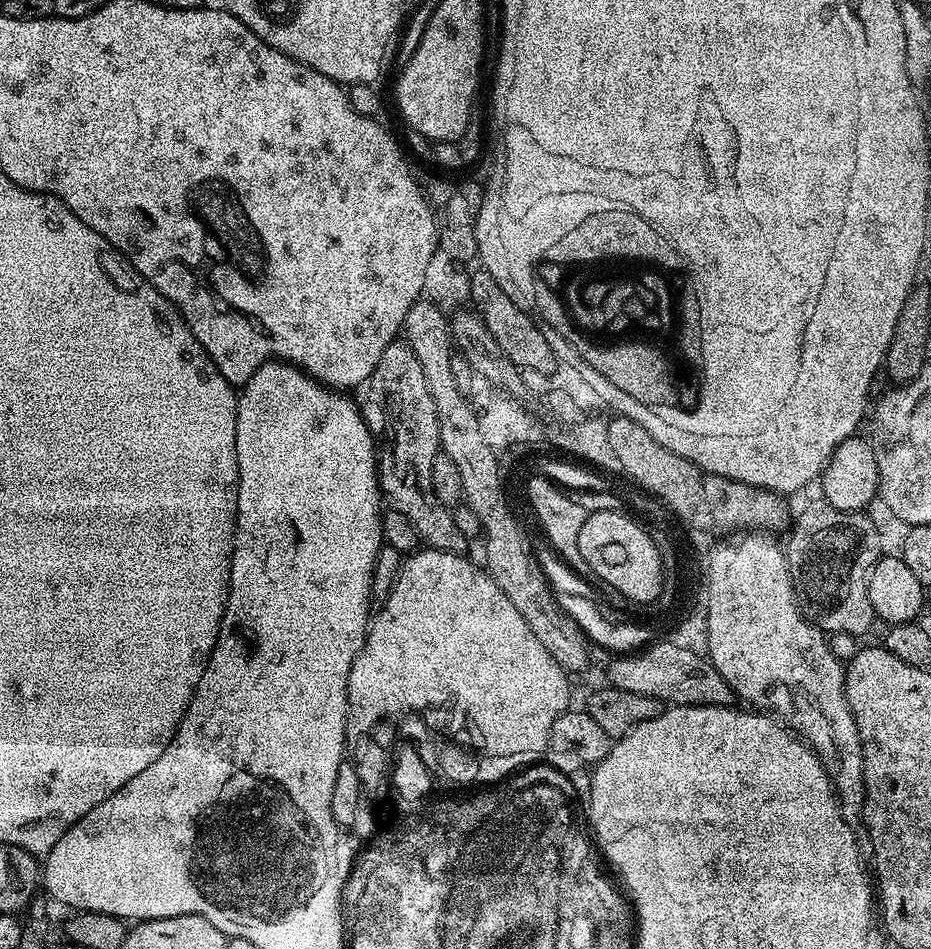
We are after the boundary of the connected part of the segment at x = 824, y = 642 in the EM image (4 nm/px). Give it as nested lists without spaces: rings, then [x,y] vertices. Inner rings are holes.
[[[748,530],[743,534],[736,534],[731,537],[730,542],[725,542],[722,545],[716,545],[713,549],[716,551],[714,558],[714,576],[711,579],[711,590],[718,586],[718,604],[720,598],[724,598],[730,608],[730,618],[718,618],[718,620],[726,620],[720,624],[714,622],[707,622],[706,643],[708,642],[708,649],[706,655],[708,661],[714,666],[714,670],[718,670],[718,674],[722,674],[722,678],[726,678],[726,682],[732,687],[733,693],[737,697],[740,696],[745,705],[751,706],[756,710],[767,710],[769,713],[775,714],[787,727],[791,728],[793,732],[799,734],[803,739],[811,744],[816,756],[820,759],[821,764],[831,773],[832,787],[836,789],[836,799],[840,805],[840,812],[845,820],[848,818],[858,818],[862,816],[864,810],[864,799],[866,798],[866,782],[864,781],[864,759],[862,758],[862,742],[858,734],[858,726],[854,722],[854,714],[850,710],[850,706],[844,697],[844,669],[845,665],[831,653],[831,648],[828,645],[829,637],[822,629],[817,628],[812,621],[804,617],[804,613],[796,607],[796,595],[792,589],[792,579],[790,578],[790,570],[788,569],[788,557],[785,549],[780,548],[775,544],[771,535],[765,534],[760,530]]]

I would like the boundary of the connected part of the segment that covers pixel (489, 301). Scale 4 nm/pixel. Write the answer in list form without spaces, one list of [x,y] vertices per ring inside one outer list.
[[[477,270],[472,276],[472,281],[468,284],[468,292],[472,295],[472,300],[478,307],[478,315],[484,320],[484,324],[489,328],[490,334],[497,340],[498,346],[505,355],[513,361],[520,370],[529,368],[547,374],[554,373],[558,355],[553,341],[548,341],[545,329],[531,316],[520,309],[512,301],[513,293],[507,292],[490,274],[483,270]]]

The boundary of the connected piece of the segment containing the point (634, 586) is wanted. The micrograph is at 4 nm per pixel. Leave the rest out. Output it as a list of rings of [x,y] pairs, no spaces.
[[[620,510],[588,513],[582,530],[578,530],[578,550],[591,575],[611,590],[622,590],[625,601],[652,604],[661,599],[665,578],[658,544],[647,527],[644,529],[638,521],[623,514]]]

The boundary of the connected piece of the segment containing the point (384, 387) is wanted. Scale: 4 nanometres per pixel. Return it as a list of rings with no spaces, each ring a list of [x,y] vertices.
[[[393,342],[382,350],[378,366],[374,366],[370,378],[358,389],[358,407],[378,445],[376,475],[380,477],[380,494],[387,507],[406,514],[427,547],[467,553],[470,541],[458,530],[458,522],[452,517],[453,509],[434,494],[434,458],[442,452],[438,410],[430,396],[426,374],[422,374],[422,362],[418,362],[408,343]]]

